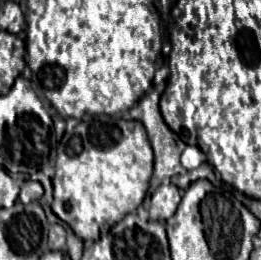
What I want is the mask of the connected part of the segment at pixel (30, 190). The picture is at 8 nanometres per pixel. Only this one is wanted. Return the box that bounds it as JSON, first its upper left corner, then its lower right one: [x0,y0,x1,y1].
[18,180,43,204]

